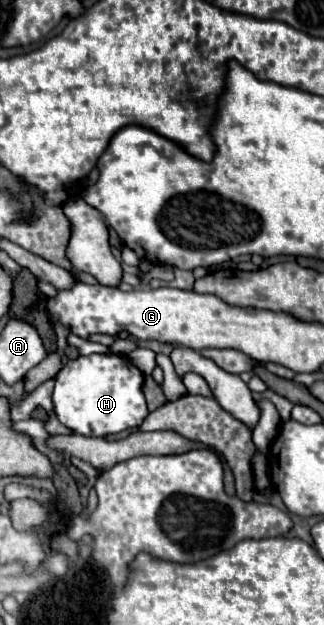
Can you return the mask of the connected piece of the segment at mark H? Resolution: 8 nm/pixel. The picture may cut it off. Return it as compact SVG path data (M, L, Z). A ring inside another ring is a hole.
M87 355L69 361L55 379L53 405L59 421L79 435L105 437L139 429L149 415L143 397L143 373L125 355Z

